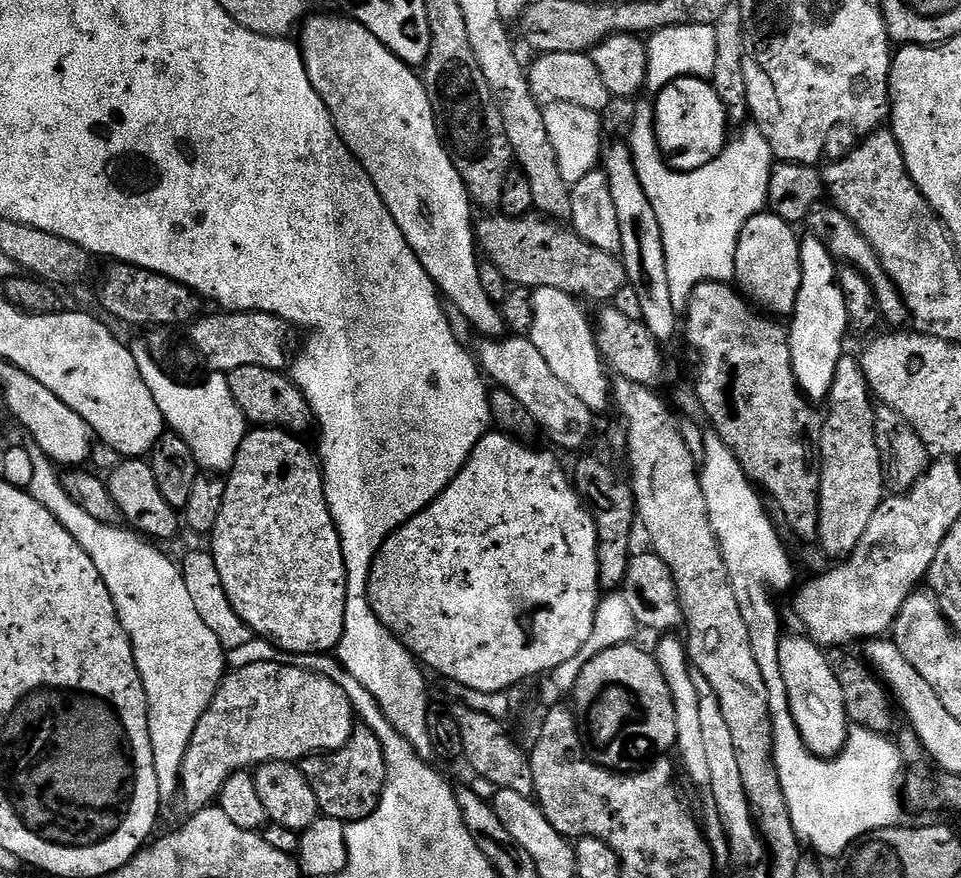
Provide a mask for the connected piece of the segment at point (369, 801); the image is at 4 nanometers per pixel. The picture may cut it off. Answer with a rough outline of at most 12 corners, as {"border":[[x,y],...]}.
{"border":[[353,727],[346,746],[305,756],[323,815],[351,822],[380,805],[382,744]]}

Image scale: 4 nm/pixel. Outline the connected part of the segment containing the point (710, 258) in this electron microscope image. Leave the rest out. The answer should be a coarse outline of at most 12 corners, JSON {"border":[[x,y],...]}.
{"border":[[653,101],[626,143],[662,226],[670,302],[735,277],[774,157],[748,122],[718,158],[676,172]]}

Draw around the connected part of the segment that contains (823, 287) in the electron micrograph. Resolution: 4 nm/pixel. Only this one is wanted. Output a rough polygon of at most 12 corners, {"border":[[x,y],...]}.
{"border":[[811,234],[788,341],[796,385],[827,401],[849,335],[838,264]]}

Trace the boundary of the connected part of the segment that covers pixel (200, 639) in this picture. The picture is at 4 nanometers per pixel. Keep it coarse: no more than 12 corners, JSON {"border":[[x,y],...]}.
{"border":[[39,499],[90,554],[146,690],[161,797],[226,675],[176,560]]}

